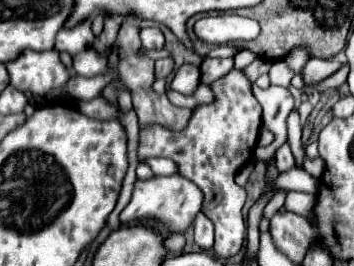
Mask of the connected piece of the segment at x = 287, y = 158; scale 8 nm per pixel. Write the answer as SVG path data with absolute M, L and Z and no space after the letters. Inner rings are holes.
M283 143L283 145L277 149L275 159L277 159L277 169L279 169L279 171L287 171L287 169L291 169L291 167L295 165L295 157L293 157L293 153L291 153L291 149L289 149L289 143Z

